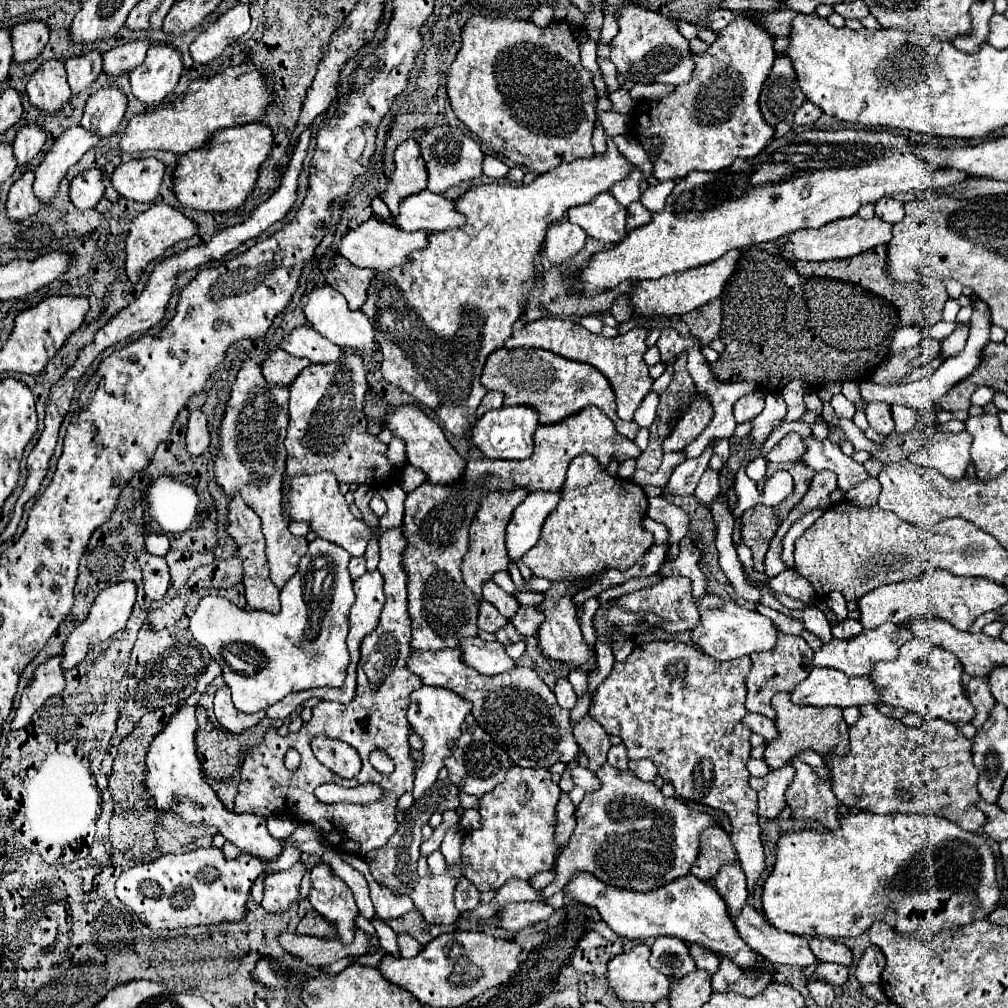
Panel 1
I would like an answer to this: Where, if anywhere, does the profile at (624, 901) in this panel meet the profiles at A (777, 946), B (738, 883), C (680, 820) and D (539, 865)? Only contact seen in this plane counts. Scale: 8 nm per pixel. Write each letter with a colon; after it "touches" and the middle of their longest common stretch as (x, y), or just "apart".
A: touches (745, 941)
B: touches (724, 902)
C: touches (621, 887)
D: apart

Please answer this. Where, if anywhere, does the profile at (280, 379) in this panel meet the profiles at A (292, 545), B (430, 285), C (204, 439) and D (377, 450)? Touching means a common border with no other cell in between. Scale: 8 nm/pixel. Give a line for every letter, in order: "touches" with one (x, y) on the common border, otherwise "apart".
A: touches (268, 382)
B: apart
C: apart
D: touches (298, 374)

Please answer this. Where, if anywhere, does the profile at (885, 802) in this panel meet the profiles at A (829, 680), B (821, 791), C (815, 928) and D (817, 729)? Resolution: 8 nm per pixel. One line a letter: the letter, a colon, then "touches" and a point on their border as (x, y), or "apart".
A: touches (868, 702)
B: touches (833, 791)
C: touches (919, 813)
D: touches (848, 745)

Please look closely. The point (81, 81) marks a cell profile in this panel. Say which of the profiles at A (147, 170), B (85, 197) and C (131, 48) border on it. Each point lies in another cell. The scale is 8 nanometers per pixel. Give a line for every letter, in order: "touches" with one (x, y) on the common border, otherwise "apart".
A: apart
B: apart
C: touches (101, 62)

